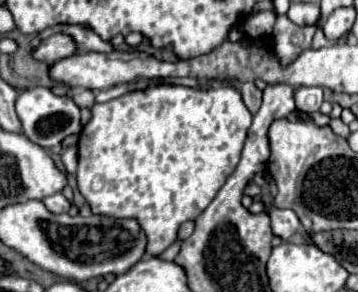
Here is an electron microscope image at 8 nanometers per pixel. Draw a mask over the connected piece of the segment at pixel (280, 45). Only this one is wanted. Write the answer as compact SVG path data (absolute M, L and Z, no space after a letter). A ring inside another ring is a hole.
M278 16L274 24L274 50L280 54L280 62L288 62L288 58L296 58L300 50L312 46L314 26L296 26L286 16Z

